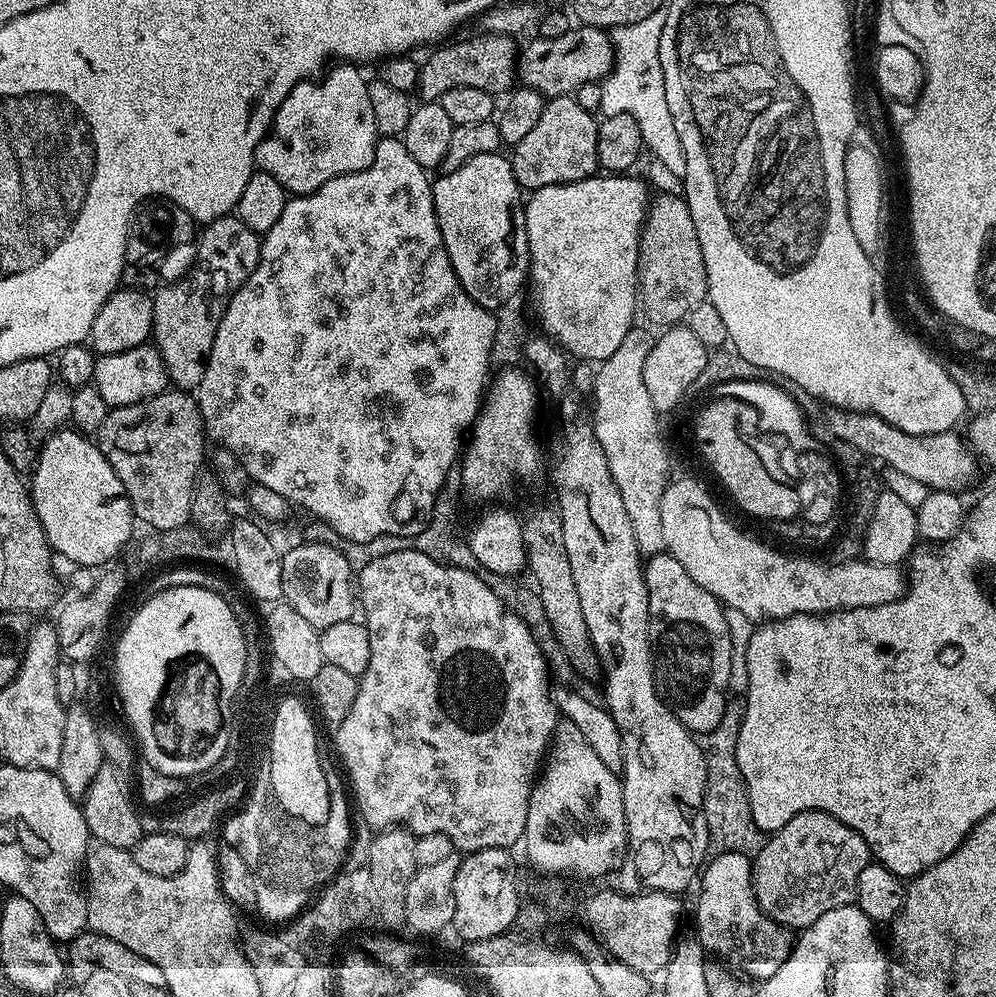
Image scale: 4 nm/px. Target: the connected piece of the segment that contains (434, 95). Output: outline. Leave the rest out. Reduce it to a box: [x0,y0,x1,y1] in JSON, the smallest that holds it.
[416,32,518,102]

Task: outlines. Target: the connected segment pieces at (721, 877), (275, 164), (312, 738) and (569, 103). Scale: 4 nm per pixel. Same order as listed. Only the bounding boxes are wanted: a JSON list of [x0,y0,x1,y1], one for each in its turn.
[[694,851,794,981],[255,62,378,196],[266,701,328,825],[510,95,598,190]]

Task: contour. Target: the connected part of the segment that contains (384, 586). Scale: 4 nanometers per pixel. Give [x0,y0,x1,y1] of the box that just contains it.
[334,549,558,854]

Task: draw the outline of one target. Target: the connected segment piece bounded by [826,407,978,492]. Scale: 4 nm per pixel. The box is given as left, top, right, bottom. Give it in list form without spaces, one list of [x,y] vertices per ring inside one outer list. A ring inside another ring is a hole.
[[[829,407],[826,419],[835,436],[860,451],[869,461],[881,460],[884,466],[898,470],[924,484],[925,489],[956,492],[976,476],[978,457],[959,431],[938,434],[906,434],[898,426],[890,426],[872,412],[849,412],[847,408]]]

